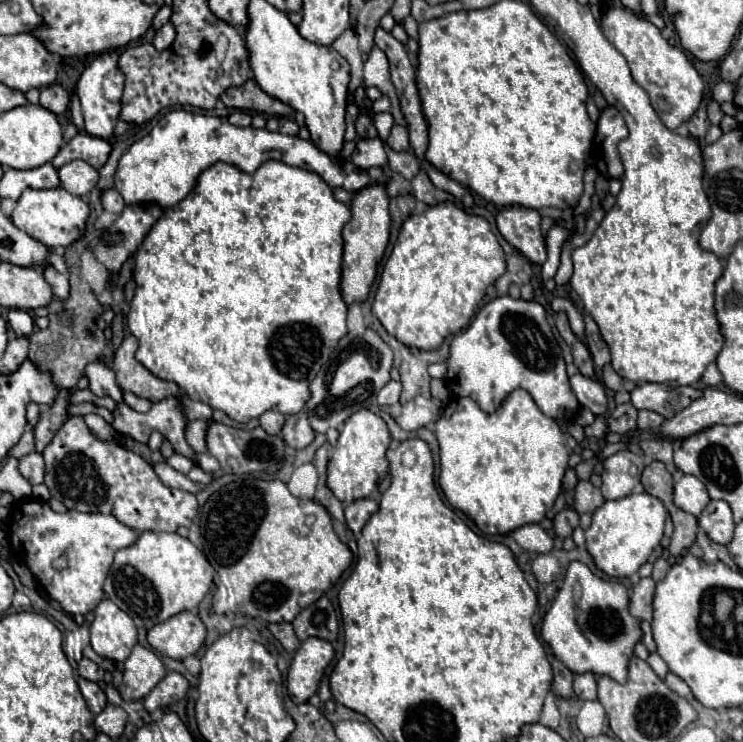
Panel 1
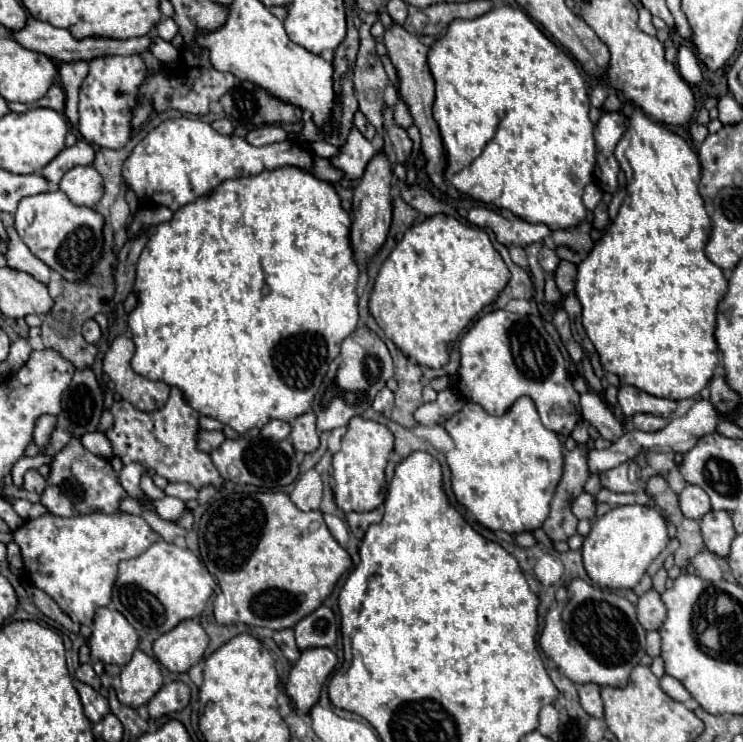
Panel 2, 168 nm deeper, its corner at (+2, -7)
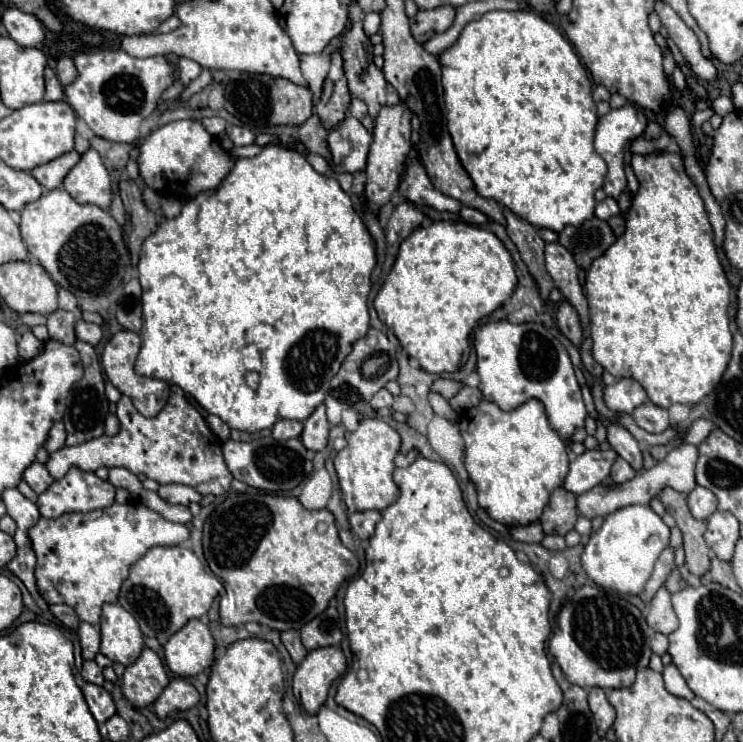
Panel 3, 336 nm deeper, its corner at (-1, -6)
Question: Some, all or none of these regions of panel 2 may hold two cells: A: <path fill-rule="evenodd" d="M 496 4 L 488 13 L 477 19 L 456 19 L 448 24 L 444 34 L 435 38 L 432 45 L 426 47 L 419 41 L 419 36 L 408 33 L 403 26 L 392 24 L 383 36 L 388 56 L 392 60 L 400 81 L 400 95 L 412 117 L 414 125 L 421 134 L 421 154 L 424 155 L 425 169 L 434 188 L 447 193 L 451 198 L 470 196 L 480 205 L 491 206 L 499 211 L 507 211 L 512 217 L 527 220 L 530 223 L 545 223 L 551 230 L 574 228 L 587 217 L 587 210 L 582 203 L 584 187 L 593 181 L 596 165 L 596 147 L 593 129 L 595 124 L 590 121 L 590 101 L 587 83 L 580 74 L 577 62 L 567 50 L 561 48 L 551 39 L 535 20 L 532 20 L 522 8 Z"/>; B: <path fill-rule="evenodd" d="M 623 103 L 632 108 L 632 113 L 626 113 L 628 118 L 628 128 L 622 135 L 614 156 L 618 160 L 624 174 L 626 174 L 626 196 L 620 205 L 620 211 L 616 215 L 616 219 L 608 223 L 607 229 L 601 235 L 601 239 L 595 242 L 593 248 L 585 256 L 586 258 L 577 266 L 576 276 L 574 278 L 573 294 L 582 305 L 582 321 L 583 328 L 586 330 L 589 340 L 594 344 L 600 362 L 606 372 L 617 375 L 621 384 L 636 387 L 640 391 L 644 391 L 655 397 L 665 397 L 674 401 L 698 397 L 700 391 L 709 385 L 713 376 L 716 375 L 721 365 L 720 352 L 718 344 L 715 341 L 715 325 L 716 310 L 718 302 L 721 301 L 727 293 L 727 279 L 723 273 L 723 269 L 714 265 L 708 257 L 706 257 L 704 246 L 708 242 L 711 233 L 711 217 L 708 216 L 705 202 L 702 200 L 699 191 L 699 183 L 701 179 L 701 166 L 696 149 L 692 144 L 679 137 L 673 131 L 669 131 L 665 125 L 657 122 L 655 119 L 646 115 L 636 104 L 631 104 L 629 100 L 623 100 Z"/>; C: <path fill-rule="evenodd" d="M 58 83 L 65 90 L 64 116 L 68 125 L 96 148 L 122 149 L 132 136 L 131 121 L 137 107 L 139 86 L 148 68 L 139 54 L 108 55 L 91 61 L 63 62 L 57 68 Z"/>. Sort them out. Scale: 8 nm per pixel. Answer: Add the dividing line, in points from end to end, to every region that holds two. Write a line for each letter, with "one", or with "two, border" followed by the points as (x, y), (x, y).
A: two, border (429, 47), (426, 63), (434, 82), (432, 118), (444, 151), (442, 176), (460, 194)
B: one
C: two, border (89, 62), (88, 70), (78, 90), (78, 123), (76, 129)

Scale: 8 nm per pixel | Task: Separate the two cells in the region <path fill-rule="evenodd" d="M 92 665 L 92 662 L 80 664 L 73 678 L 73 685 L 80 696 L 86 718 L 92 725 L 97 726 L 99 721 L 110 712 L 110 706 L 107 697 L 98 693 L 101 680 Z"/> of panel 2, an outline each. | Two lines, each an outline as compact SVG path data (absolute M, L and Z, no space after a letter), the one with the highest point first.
M92 662L80 664L80 667L76 669L74 678L78 679L81 683L86 683L86 685L98 692L101 687L101 680L98 675L96 675L96 672L94 672L92 665Z
M73 678L73 685L80 696L84 714L91 721L91 724L97 726L99 721L110 712L109 701L95 689L81 683L78 679Z

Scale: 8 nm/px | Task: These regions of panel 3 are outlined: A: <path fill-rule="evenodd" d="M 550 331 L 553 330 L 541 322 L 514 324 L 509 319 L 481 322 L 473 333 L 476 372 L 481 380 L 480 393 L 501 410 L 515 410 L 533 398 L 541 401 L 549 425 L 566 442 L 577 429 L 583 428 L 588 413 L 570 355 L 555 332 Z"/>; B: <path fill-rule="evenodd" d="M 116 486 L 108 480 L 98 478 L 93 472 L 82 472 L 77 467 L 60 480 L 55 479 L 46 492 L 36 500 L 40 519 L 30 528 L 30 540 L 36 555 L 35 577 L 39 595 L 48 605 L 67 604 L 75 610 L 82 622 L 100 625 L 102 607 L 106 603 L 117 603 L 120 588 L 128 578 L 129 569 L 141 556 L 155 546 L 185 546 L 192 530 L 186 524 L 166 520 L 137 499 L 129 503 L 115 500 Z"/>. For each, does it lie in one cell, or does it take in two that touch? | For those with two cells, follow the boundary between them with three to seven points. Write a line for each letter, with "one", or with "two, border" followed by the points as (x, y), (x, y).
A: one
B: two, border (115, 501), (105, 507), (90, 511), (63, 513), (54, 518), (40, 517)

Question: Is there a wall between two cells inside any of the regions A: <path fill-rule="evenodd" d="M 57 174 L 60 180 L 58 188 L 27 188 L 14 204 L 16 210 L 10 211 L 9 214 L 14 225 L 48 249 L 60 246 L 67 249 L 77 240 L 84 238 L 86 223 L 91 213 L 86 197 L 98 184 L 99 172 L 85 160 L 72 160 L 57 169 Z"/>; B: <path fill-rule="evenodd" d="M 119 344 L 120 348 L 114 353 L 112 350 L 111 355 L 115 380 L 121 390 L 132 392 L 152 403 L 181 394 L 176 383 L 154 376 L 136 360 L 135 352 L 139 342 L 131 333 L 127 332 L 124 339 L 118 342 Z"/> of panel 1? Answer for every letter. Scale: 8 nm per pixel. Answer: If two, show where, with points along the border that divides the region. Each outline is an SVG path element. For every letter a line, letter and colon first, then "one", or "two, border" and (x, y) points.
A: two, border (59, 186), (72, 193), (85, 198)
B: one

